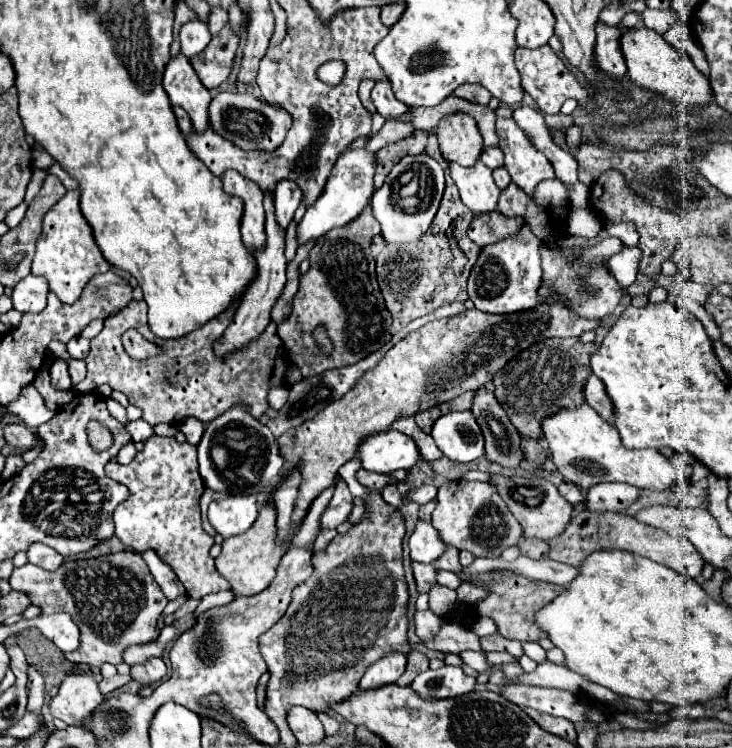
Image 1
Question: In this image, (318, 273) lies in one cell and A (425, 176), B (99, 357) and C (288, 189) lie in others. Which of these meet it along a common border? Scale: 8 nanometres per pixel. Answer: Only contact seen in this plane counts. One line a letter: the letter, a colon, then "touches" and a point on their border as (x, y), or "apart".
A: touches (375, 218)
B: touches (282, 345)
C: apart

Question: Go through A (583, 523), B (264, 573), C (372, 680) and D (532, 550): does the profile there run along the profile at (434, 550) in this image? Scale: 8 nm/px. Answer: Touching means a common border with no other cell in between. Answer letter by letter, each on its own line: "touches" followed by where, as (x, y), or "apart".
A: apart
B: apart
C: apart
D: apart

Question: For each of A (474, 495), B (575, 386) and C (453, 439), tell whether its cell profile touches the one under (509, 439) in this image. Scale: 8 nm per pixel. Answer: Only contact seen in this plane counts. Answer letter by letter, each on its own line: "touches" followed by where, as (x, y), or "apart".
A: apart
B: touches (507, 415)
C: touches (480, 429)

